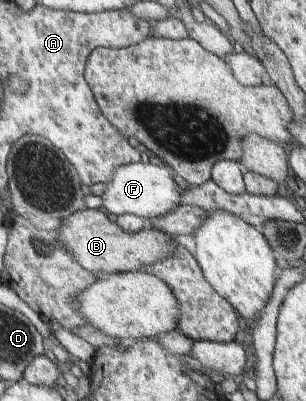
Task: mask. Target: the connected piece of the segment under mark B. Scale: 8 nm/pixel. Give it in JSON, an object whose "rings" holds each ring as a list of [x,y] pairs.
{"rings":[[[99,208],[68,212],[61,229],[61,243],[67,251],[73,251],[77,261],[87,269],[99,275],[106,273],[136,272],[151,267],[154,263],[165,261],[175,253],[177,242],[169,233],[159,231],[157,227],[146,226],[143,230],[133,233],[125,231],[116,221],[111,221],[105,211]]]}

